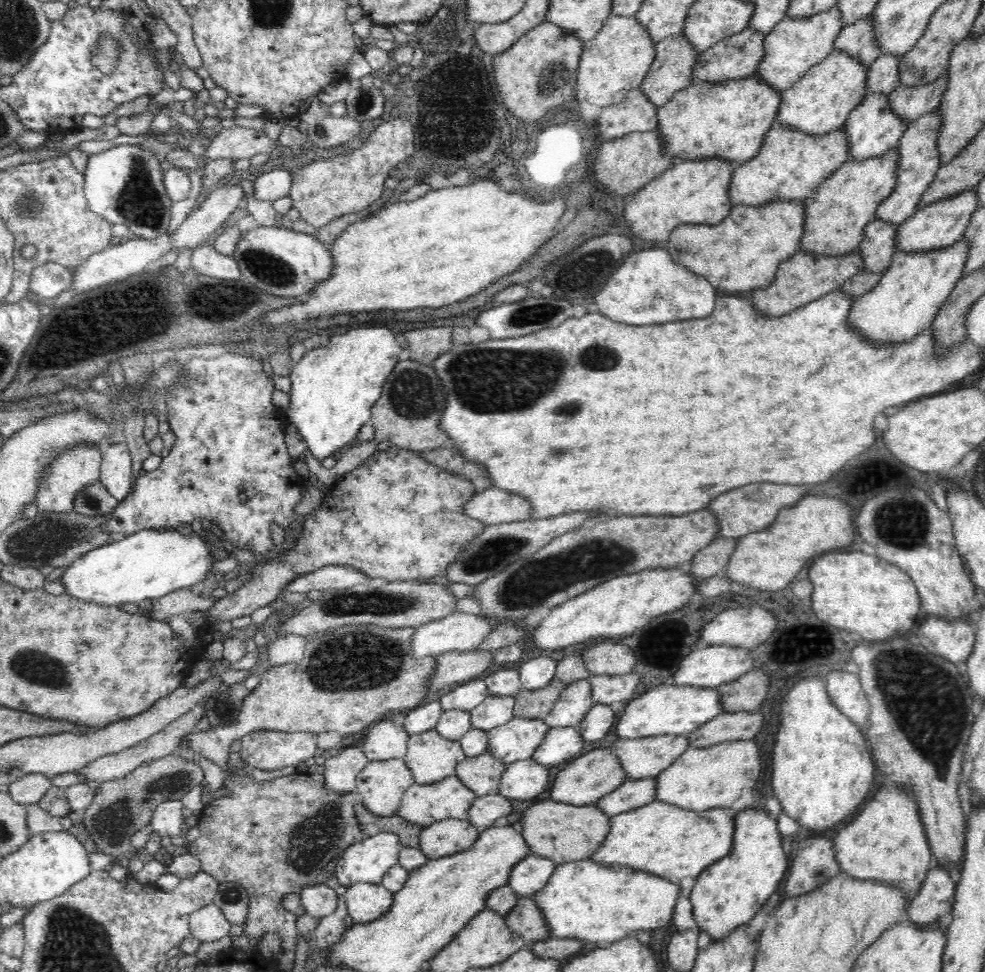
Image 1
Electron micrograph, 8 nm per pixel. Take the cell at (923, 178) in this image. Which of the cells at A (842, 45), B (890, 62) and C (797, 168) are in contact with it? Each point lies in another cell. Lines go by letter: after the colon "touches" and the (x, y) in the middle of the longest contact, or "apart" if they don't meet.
A: apart
B: apart
C: apart

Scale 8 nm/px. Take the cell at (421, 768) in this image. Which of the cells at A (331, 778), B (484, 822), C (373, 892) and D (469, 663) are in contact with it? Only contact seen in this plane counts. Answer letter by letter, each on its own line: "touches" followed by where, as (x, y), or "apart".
A: apart
B: apart
C: apart
D: apart

